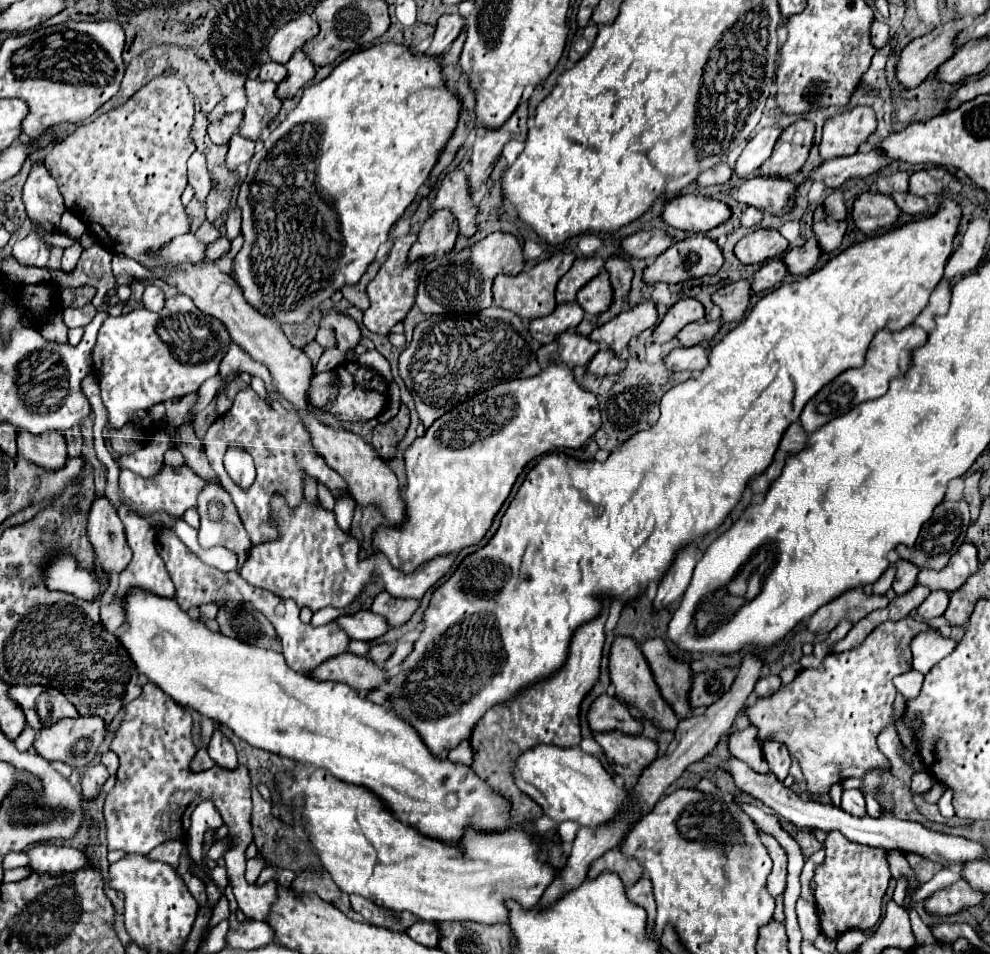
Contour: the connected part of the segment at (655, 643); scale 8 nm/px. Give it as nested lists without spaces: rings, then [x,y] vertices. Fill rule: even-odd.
[[[648,638],[640,642],[640,650],[648,660],[656,684],[660,686],[662,698],[672,706],[676,716],[688,716],[688,686],[692,682],[690,666],[682,660],[672,658],[664,640],[660,638]]]

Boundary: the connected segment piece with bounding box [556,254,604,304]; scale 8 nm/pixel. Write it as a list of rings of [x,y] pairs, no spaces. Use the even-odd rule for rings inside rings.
[[[592,256],[592,258],[580,258],[574,262],[574,266],[560,278],[558,288],[556,288],[556,302],[572,302],[576,300],[578,290],[588,284],[600,270],[604,268],[604,258],[602,256]]]

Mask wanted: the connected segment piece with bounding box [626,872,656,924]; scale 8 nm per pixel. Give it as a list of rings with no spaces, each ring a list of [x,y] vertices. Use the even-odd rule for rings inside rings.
[[[644,872],[644,874],[640,876],[640,880],[638,880],[630,890],[626,890],[626,892],[628,892],[628,896],[630,896],[632,902],[640,904],[640,906],[648,912],[648,920],[650,920],[650,924],[652,924],[652,922],[654,922],[654,916],[656,916],[656,902],[654,902],[652,884],[650,884],[648,874]]]

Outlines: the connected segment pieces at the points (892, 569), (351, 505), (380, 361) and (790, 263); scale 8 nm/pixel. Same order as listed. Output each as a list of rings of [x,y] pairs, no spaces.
[[[888,566],[888,570],[874,582],[874,584],[866,585],[863,591],[866,595],[886,594],[886,590],[892,586],[894,582],[894,574],[896,574],[896,566]]]
[[[344,494],[338,502],[336,502],[336,524],[344,534],[350,534],[350,522],[352,522],[352,514],[354,514],[356,502],[352,502],[350,494]]]
[[[352,350],[352,352],[346,354],[346,358],[352,360],[352,362],[358,362],[358,364],[364,364],[364,366],[376,370],[376,372],[380,372],[382,378],[386,378],[388,382],[392,380],[392,372],[390,372],[390,364],[388,364],[388,360],[386,360],[380,352],[376,352],[376,350],[368,350],[368,352],[360,354],[360,356],[356,356],[356,352]]]
[[[810,238],[802,246],[792,248],[790,252],[786,252],[782,262],[788,268],[788,274],[802,276],[802,274],[806,274],[814,268],[814,264],[818,262],[818,256],[820,256],[820,248],[816,246],[816,240]]]

